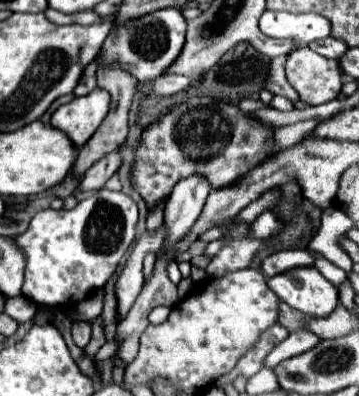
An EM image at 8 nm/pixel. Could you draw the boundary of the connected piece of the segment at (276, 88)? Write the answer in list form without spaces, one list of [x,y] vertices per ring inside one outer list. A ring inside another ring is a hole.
[[[281,55],[277,59],[271,61],[271,71],[269,71],[269,79],[267,79],[267,89],[273,91],[275,95],[285,95],[287,99],[291,99],[293,103],[297,103],[297,91],[287,83],[285,73],[283,73],[283,65],[287,61],[287,55]]]

